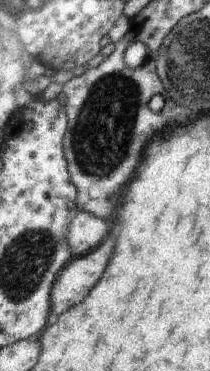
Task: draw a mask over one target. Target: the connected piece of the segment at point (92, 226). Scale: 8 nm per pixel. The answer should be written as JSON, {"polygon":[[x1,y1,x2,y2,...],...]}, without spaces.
{"polygon":[[77,212,68,224,66,242,73,257,82,256,90,252,110,230,107,223,96,216,88,216,86,212]]}

